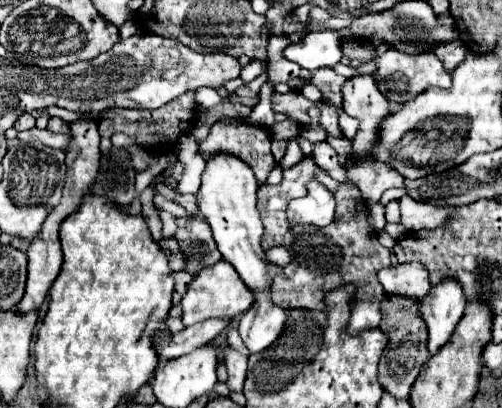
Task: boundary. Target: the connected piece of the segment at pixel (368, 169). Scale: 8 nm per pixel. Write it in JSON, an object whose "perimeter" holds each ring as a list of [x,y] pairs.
{"perimeter":[[[366,158],[358,160],[348,170],[348,180],[360,188],[362,199],[369,206],[379,202],[384,190],[404,186],[404,178],[388,164],[370,162]]]}

